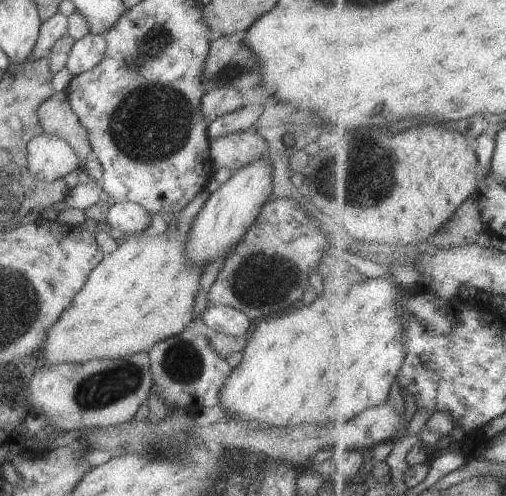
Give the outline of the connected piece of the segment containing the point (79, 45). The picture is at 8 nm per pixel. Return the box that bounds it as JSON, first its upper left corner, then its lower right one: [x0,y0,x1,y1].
[64,32,106,76]

